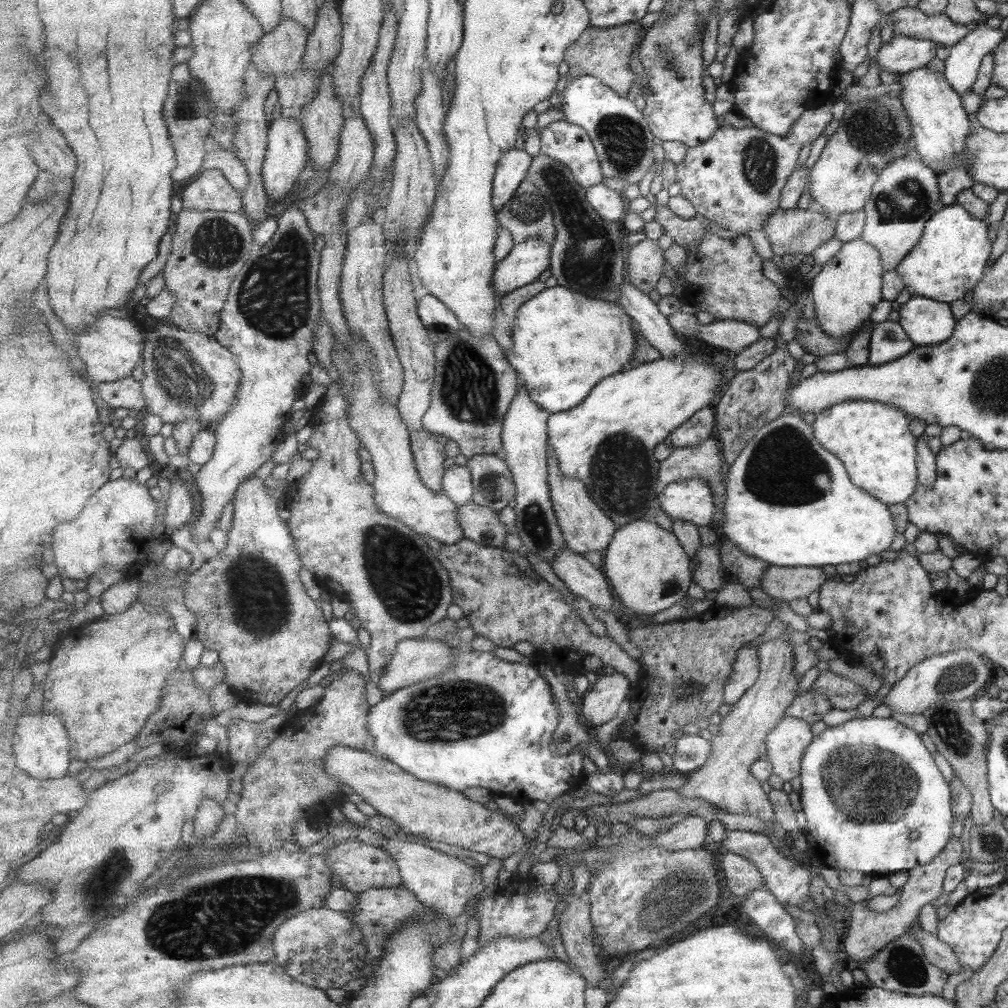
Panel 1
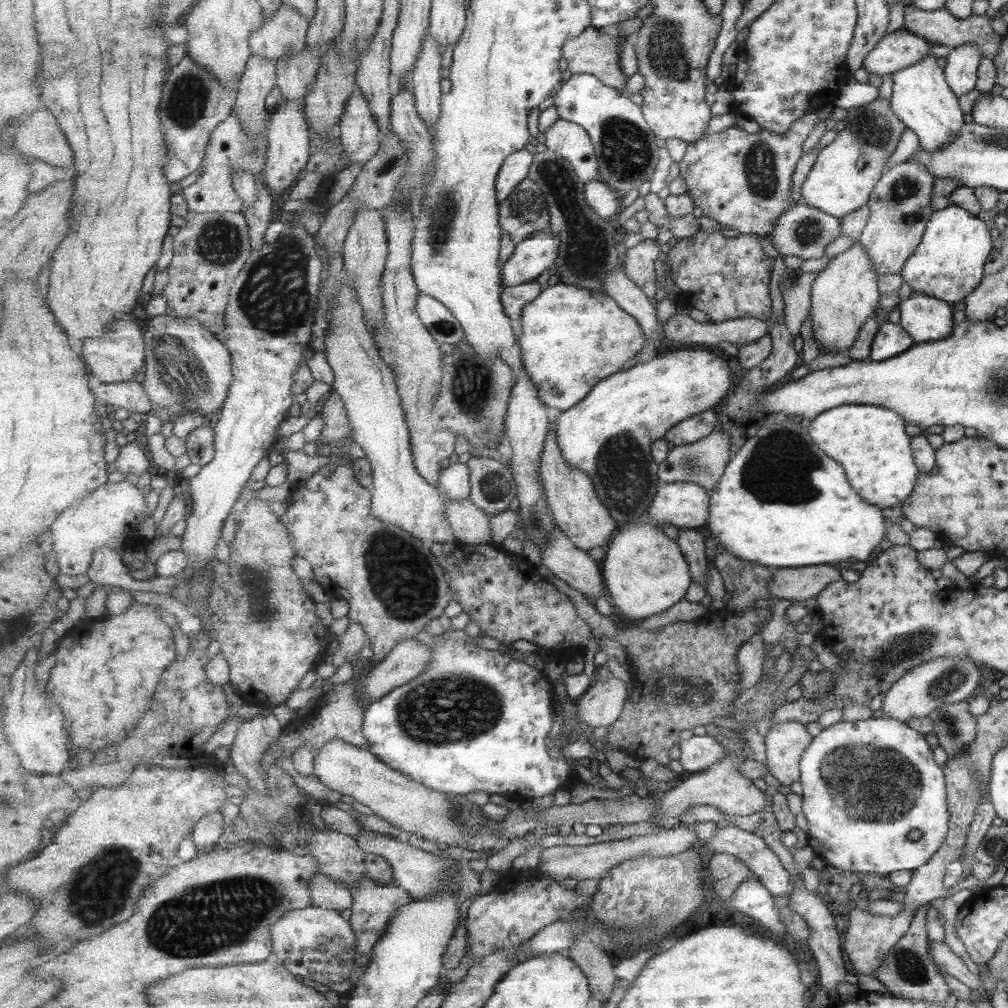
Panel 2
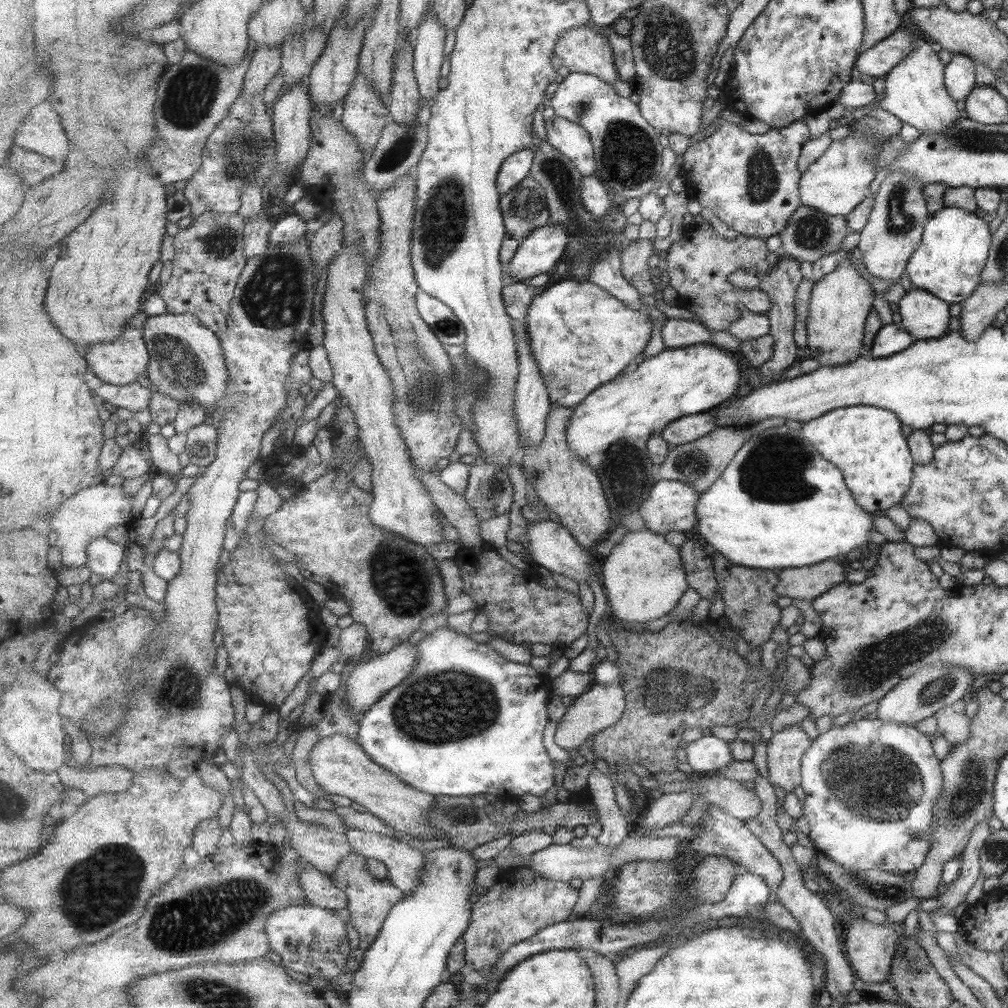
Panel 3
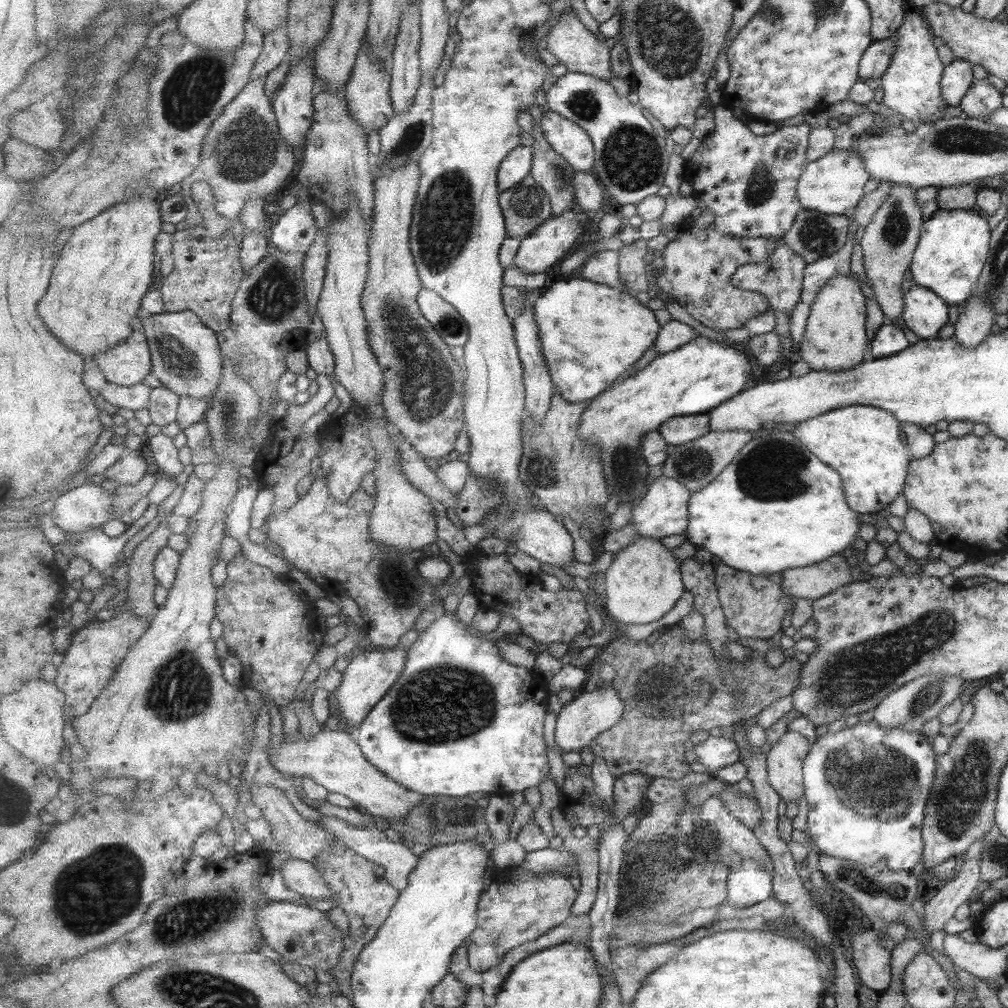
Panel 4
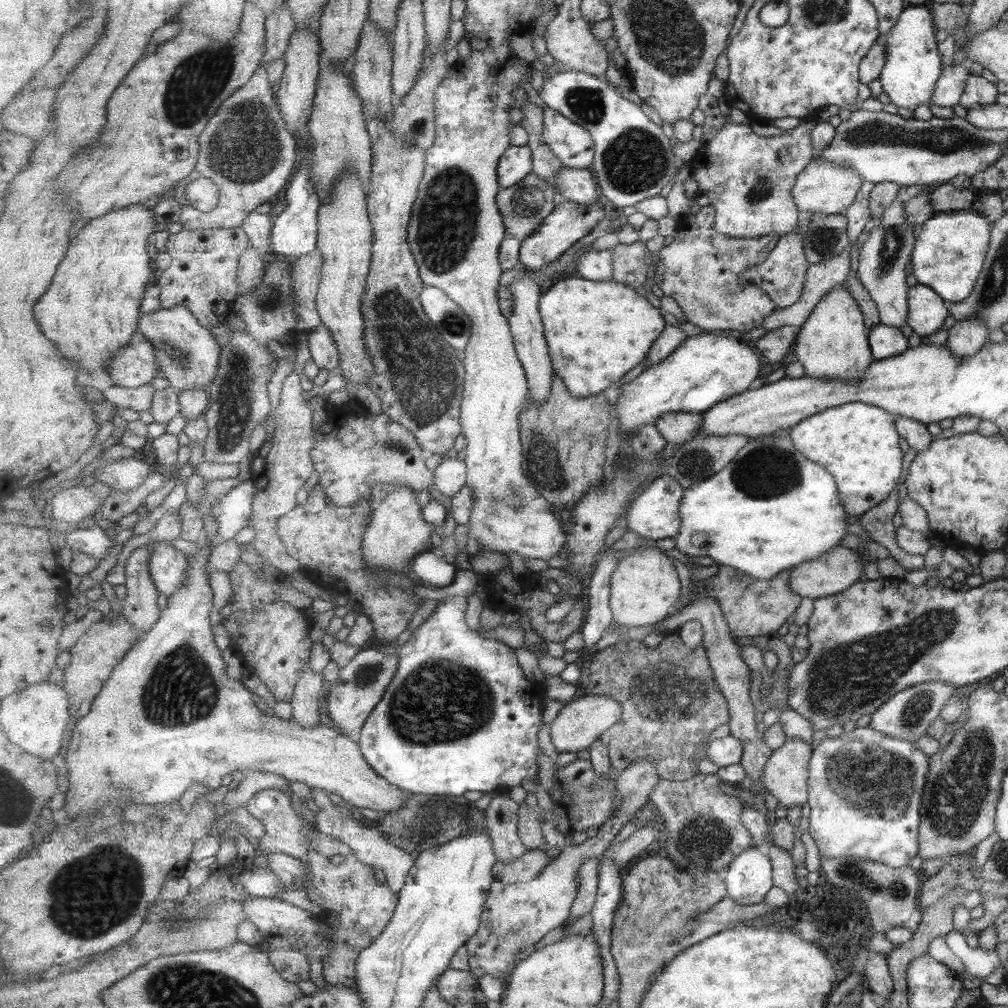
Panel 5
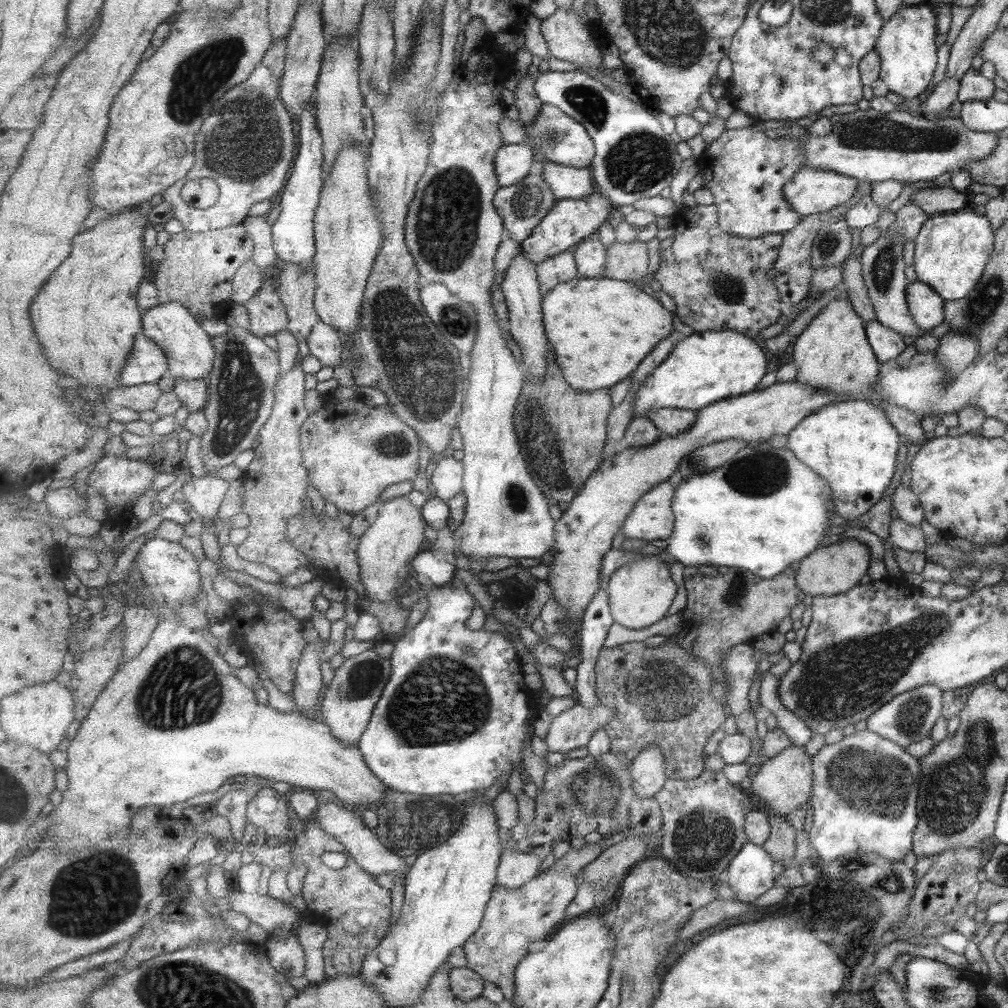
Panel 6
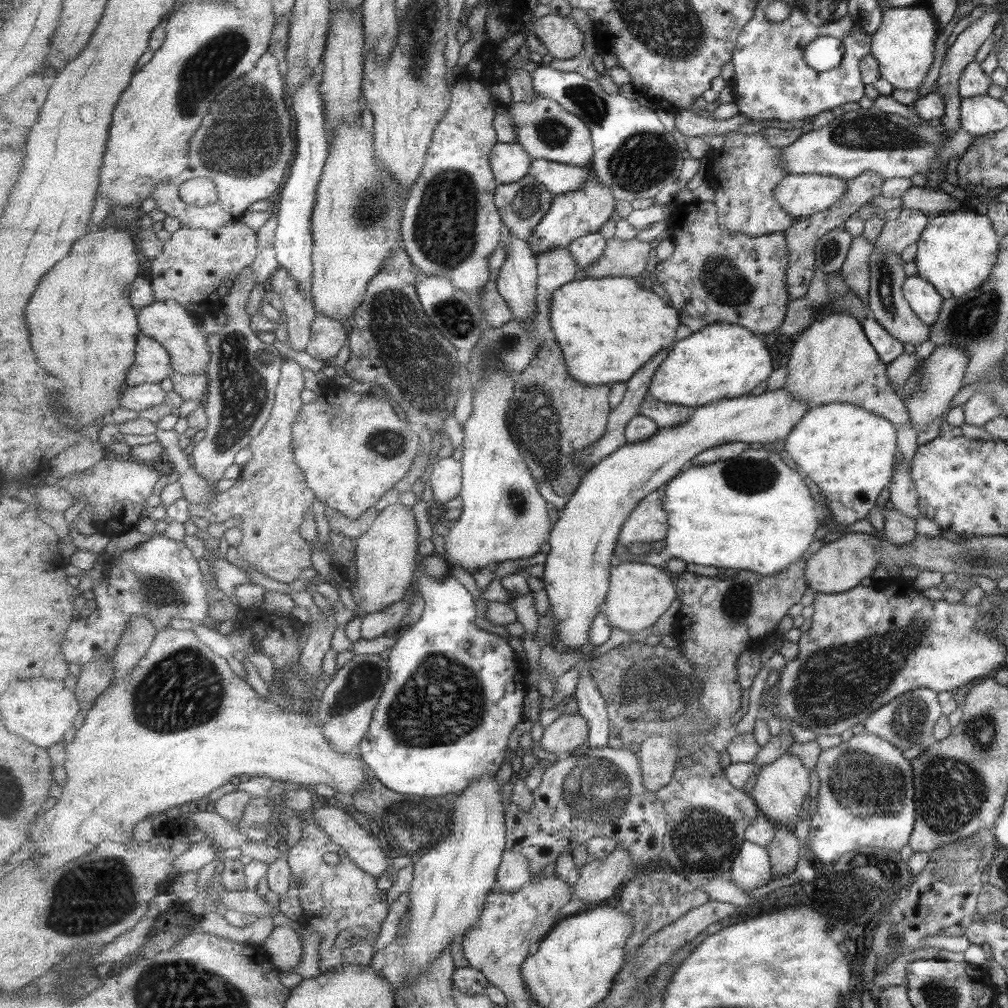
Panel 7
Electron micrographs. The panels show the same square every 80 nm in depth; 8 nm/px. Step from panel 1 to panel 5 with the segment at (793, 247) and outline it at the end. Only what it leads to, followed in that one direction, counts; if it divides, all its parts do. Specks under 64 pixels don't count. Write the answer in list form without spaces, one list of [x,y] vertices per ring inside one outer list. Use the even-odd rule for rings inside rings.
[[[811,213],[806,224],[797,226],[807,262],[817,264],[829,260],[844,251],[850,244],[843,213]]]

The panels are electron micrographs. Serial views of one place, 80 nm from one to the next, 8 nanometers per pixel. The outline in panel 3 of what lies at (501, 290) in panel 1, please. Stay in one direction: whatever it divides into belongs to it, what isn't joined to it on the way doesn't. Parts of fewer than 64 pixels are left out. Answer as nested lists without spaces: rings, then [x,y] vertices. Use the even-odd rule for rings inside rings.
[[[550,222],[532,230],[513,257],[507,270],[508,279],[523,280],[551,272],[564,258],[569,241],[569,229],[565,225]]]

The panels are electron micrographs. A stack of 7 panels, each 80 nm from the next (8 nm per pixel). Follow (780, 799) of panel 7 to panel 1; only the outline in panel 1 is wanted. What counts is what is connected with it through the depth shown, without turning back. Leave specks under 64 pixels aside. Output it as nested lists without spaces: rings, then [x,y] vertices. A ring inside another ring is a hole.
[[[784,716],[767,735],[766,758],[783,782],[800,774],[800,760],[811,738],[807,722],[789,716]]]

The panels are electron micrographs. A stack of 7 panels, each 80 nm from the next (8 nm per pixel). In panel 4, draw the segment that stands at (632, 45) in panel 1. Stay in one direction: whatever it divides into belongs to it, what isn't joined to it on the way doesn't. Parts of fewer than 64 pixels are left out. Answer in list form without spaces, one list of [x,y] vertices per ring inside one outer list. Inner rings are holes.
[[[569,9],[549,30],[547,35],[547,49],[570,72],[594,75],[596,78],[611,80],[611,48],[607,48],[605,42],[601,42],[591,30],[585,28],[585,24],[579,20],[579,15]]]

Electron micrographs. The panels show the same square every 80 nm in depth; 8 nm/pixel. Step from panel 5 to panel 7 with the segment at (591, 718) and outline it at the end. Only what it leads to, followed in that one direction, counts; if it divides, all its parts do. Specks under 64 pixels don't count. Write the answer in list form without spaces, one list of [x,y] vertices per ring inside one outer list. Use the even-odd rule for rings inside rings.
[[[577,711],[574,715],[561,715],[551,722],[545,729],[539,746],[547,753],[555,754],[560,758],[568,755],[575,748],[590,738],[588,720]]]

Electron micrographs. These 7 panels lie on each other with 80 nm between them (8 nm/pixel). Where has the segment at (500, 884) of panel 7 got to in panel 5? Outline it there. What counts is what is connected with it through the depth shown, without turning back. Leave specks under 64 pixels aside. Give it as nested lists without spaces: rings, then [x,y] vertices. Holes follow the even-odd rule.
[[[528,850],[522,857],[511,862],[498,861],[493,868],[493,877],[506,884],[531,882],[540,876],[541,871],[555,858],[549,859],[545,850]]]

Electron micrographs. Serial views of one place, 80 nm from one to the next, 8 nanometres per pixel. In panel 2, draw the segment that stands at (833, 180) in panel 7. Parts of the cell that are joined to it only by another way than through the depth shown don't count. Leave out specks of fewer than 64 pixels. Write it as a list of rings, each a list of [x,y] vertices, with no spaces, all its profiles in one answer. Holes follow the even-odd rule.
[[[878,98],[866,106],[847,110],[841,123],[843,126],[838,131],[837,136],[834,136],[833,142],[818,151],[818,155],[807,174],[807,178],[801,184],[800,190],[801,200],[808,207],[815,208],[838,219],[866,204],[884,172],[883,166],[886,158],[895,150],[899,135],[906,128],[902,120],[894,114],[892,104],[887,100]]]

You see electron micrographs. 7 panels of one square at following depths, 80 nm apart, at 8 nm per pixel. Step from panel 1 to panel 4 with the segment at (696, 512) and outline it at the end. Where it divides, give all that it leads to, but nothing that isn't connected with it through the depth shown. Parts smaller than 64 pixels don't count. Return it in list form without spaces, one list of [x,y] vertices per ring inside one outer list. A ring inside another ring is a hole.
[[[663,474],[652,482],[648,493],[633,506],[630,522],[641,536],[657,541],[667,536],[683,535],[689,528],[689,501],[692,494],[684,483]]]

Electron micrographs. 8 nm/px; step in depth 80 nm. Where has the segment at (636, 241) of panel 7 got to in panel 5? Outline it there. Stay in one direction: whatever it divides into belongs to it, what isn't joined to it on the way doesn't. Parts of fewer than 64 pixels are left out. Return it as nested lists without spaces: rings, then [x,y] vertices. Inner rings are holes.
[[[640,240],[630,245],[619,242],[612,248],[614,279],[627,283],[630,287],[647,287],[651,281],[647,277],[649,253],[647,246]]]

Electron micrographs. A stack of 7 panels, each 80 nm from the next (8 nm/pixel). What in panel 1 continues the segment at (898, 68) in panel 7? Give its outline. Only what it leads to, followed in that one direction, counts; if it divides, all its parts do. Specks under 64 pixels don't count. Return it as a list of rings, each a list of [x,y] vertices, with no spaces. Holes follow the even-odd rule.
[[[927,66],[901,73],[896,87],[895,95],[901,99],[901,109],[911,124],[911,137],[915,142],[912,156],[933,170],[933,174],[943,174],[958,157],[965,135],[971,128],[960,104],[961,96],[949,87],[941,72],[931,72]]]

